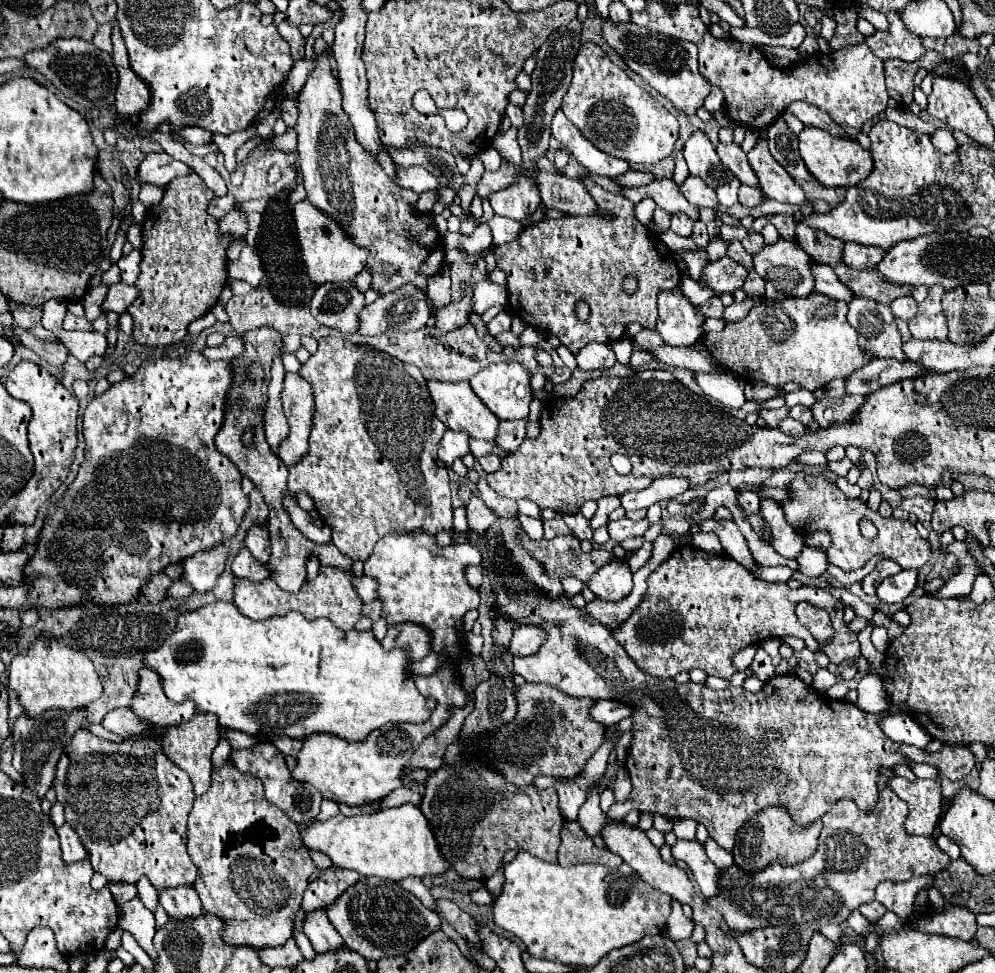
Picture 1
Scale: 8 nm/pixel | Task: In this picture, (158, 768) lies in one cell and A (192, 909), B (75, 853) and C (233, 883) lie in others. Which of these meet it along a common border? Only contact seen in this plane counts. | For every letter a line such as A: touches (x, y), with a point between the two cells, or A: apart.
A: touches (175, 886)
B: touches (79, 837)
C: touches (186, 841)

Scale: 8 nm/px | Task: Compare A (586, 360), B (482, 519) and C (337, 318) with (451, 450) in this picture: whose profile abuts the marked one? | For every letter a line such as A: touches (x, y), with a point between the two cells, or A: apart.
A: apart
B: apart
C: apart

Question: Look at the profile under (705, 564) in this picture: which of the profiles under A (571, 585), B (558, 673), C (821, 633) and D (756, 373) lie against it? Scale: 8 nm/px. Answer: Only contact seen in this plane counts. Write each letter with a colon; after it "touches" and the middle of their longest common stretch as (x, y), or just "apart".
A: apart
B: touches (633, 662)
C: touches (808, 629)
D: apart

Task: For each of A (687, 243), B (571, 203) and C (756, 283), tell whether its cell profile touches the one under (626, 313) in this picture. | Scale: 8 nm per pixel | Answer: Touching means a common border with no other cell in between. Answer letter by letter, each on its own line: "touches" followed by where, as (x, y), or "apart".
A: touches (664, 245)
B: touches (593, 203)
C: apart

